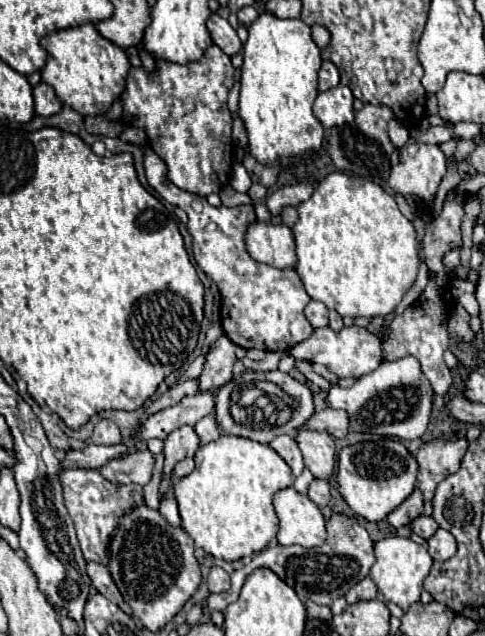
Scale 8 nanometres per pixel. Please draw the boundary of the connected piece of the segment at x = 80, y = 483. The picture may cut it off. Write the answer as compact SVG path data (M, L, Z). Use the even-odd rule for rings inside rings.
M66 468L60 474L60 482L64 486L64 502L66 508L74 520L78 542L82 548L82 554L86 560L108 564L108 542L112 536L112 530L116 528L116 522L122 518L126 510L130 510L136 502L142 502L142 486L128 484L128 486L116 486L100 476L96 470L84 470L84 468Z

